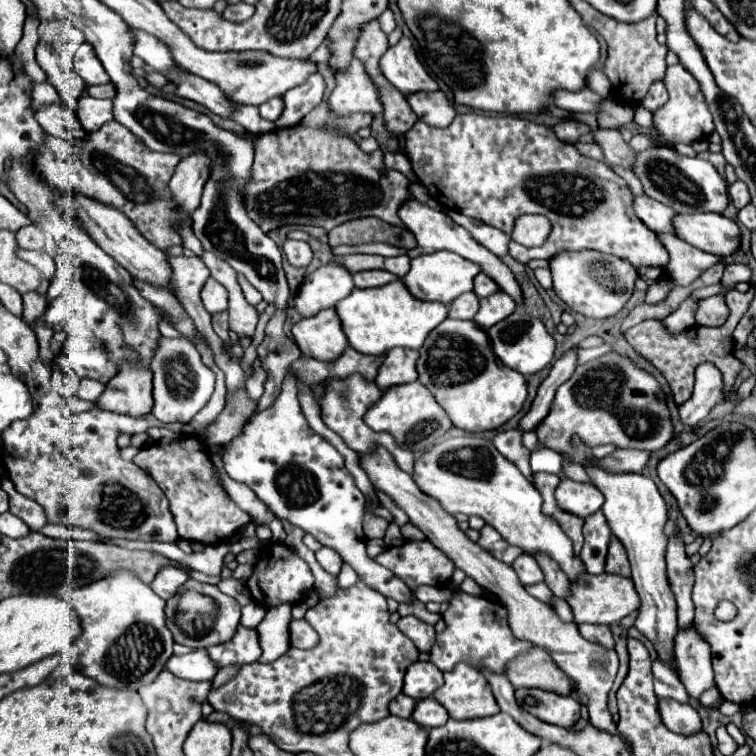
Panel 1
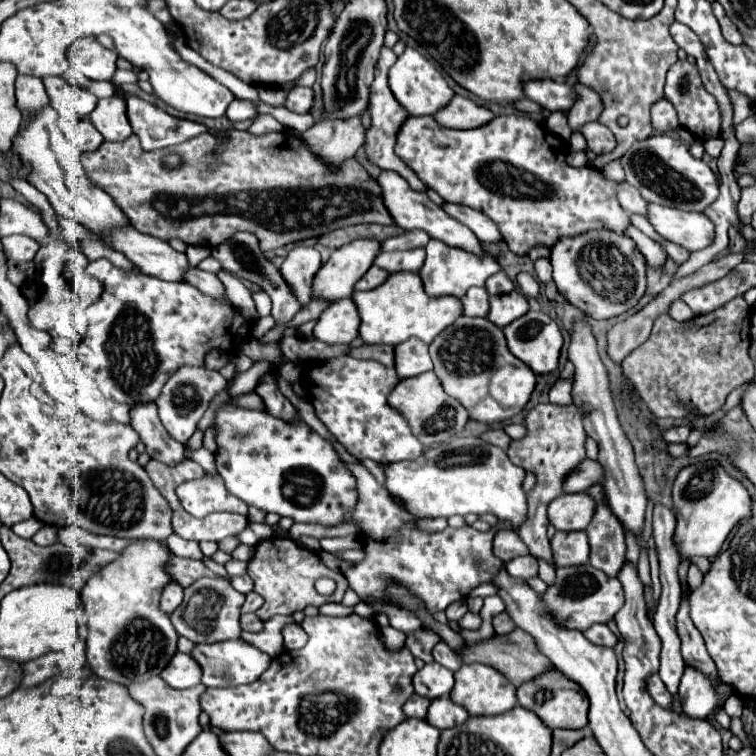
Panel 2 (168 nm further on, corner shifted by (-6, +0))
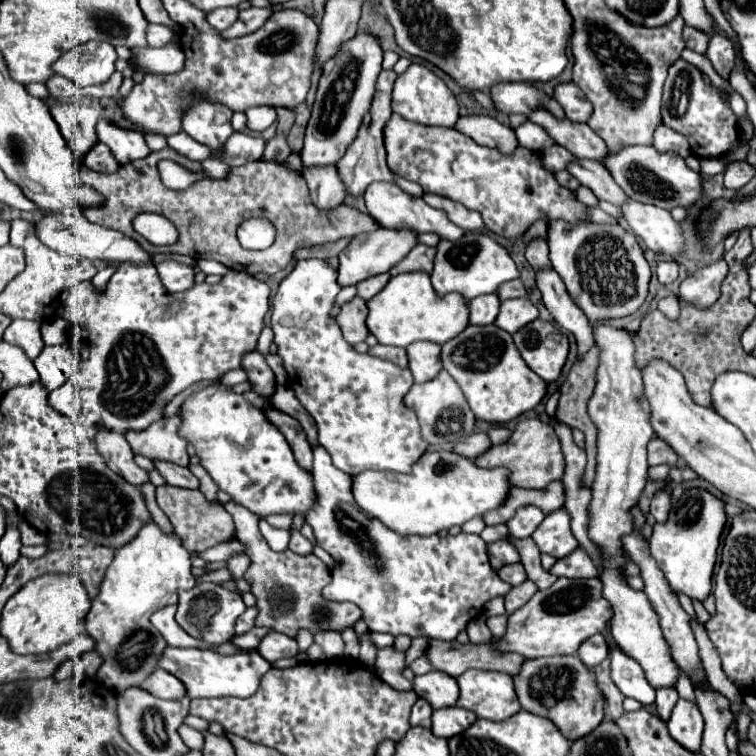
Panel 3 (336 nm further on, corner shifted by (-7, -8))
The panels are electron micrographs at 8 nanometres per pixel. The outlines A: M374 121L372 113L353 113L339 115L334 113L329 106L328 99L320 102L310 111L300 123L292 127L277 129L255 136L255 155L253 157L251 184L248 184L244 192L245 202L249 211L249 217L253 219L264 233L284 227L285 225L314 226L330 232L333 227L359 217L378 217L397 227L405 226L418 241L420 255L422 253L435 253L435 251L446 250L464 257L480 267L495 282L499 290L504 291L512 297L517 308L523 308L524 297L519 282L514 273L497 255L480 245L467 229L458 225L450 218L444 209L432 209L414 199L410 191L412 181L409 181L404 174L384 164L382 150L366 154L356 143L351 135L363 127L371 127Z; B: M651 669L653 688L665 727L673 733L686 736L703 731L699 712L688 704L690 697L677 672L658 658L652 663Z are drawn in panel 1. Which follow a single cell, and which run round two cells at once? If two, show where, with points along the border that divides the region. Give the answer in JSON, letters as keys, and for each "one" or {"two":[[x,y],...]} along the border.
{"A":{"two":[[413,199],[408,199],[398,210],[398,216],[404,225]]},"B":{"two":[[658,698],[672,699],[687,704]]}}

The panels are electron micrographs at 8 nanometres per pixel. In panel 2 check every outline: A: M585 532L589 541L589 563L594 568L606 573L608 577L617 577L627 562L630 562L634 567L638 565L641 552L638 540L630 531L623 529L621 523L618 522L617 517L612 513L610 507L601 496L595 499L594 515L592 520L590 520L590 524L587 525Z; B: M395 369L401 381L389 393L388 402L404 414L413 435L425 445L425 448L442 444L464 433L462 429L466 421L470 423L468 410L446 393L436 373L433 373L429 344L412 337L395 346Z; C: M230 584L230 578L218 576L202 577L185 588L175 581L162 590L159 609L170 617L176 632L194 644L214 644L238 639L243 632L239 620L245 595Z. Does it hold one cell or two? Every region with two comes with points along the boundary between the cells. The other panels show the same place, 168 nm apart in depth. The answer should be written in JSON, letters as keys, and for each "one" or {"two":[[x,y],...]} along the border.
{"A":{"two":[[624,529],[623,537],[626,545],[625,558],[627,561]]},"B":{"two":[[432,370],[416,376],[401,379]]},"C":{"two":[[183,588],[181,601],[168,615]]}}

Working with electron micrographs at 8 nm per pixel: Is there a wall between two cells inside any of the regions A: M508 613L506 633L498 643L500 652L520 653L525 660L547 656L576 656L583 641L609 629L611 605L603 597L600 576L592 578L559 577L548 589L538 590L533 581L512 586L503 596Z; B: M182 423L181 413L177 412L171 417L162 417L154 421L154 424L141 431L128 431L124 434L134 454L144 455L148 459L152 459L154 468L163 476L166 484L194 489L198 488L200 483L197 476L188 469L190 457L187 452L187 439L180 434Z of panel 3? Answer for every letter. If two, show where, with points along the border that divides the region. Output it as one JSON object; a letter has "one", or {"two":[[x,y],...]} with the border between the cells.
{"A":{"two":[[538,590],[523,604],[509,615]]},"B":{"two":[[152,460],[163,459],[187,467]]}}

